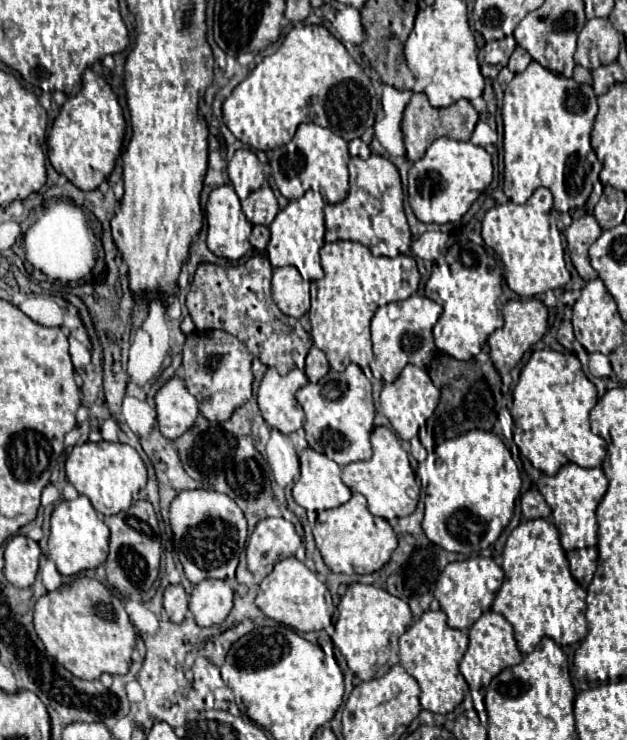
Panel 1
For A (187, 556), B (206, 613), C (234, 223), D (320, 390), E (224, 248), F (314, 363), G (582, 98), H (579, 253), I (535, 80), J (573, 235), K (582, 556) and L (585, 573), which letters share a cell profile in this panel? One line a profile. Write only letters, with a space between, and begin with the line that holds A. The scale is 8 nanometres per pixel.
A
B
C E
D
F
G I
H J
K L

